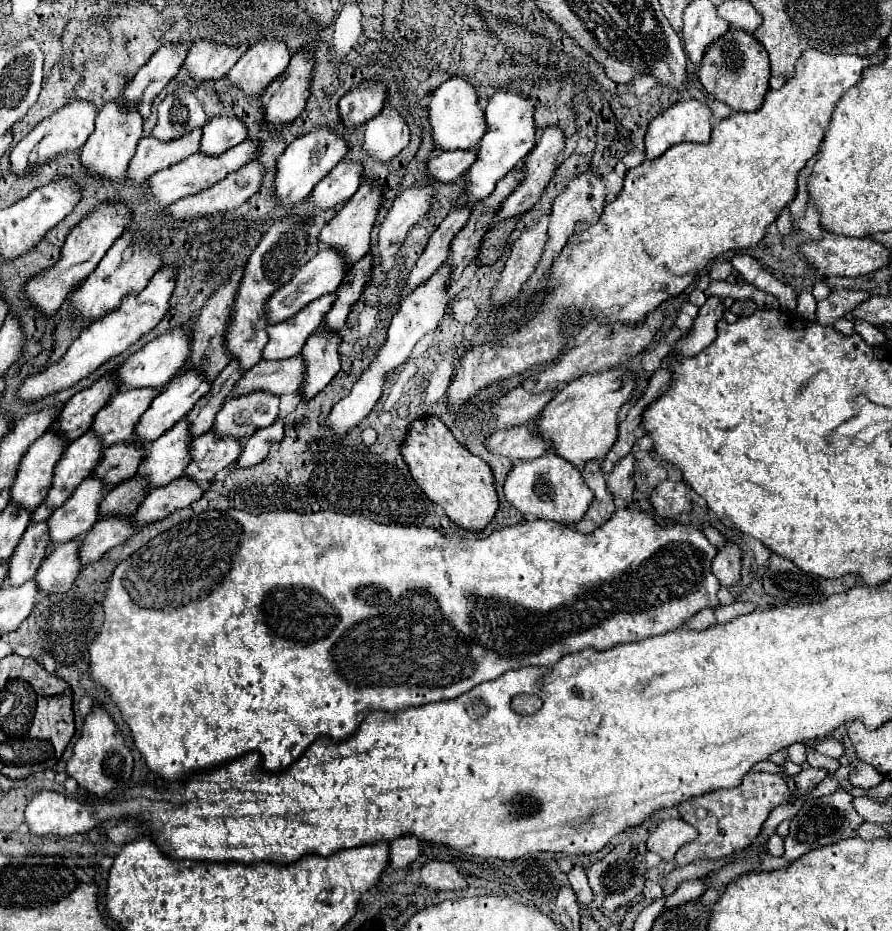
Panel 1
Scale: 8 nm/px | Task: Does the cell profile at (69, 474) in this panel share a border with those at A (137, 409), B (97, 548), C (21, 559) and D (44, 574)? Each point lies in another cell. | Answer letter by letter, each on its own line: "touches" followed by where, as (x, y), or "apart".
A: touches (97, 439)
B: apart
C: touches (37, 522)
D: apart

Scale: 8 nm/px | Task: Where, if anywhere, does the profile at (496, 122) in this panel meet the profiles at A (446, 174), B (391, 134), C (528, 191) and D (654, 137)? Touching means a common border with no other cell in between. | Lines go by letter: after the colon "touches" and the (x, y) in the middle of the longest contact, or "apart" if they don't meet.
A: touches (471, 165)
B: apart
C: touches (530, 150)
D: apart

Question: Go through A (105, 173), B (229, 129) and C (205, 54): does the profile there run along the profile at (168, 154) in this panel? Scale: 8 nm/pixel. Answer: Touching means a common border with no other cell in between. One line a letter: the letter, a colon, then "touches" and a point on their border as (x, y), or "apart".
A: touches (133, 155)
B: touches (199, 139)
C: apart

